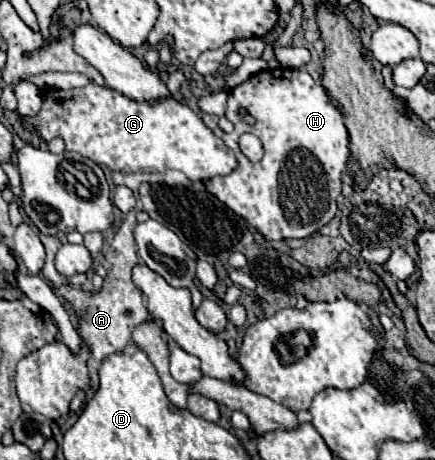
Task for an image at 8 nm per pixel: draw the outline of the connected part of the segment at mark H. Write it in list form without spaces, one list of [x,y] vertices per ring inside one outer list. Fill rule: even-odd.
[[[292,68],[264,70],[232,88],[226,108],[226,118],[234,124],[232,134],[220,130],[218,116],[200,114],[200,118],[238,158],[238,168],[232,174],[210,178],[206,188],[268,240],[306,238],[334,218],[336,196],[342,186],[340,174],[346,172],[346,160],[350,156],[348,130],[324,86],[308,72]],[[242,112],[252,114],[252,126],[242,120]],[[244,132],[252,132],[262,140],[264,156],[260,162],[250,162],[242,154],[238,138]]]

